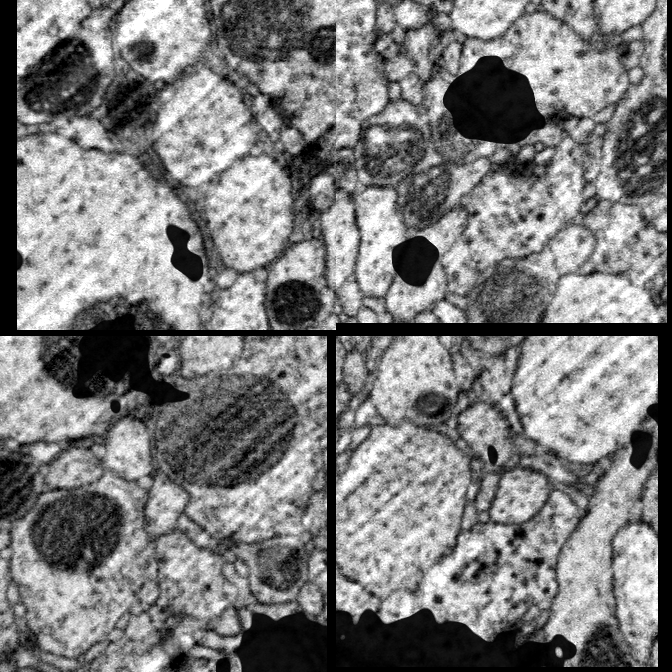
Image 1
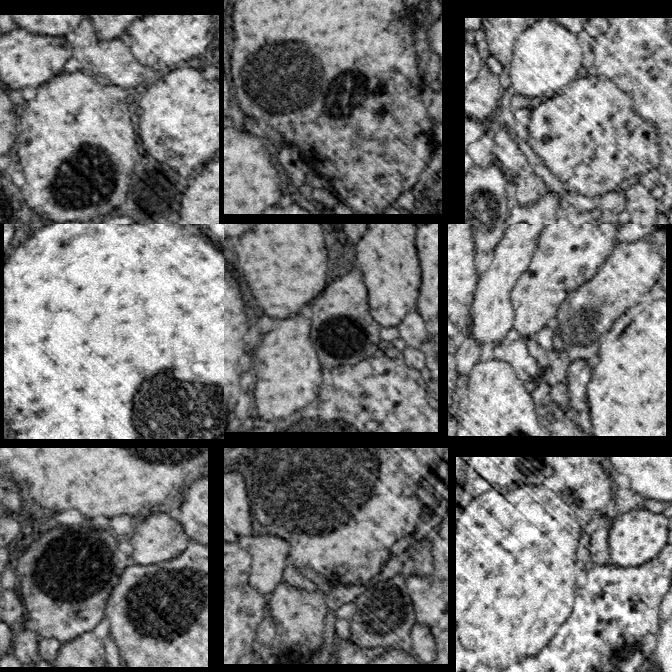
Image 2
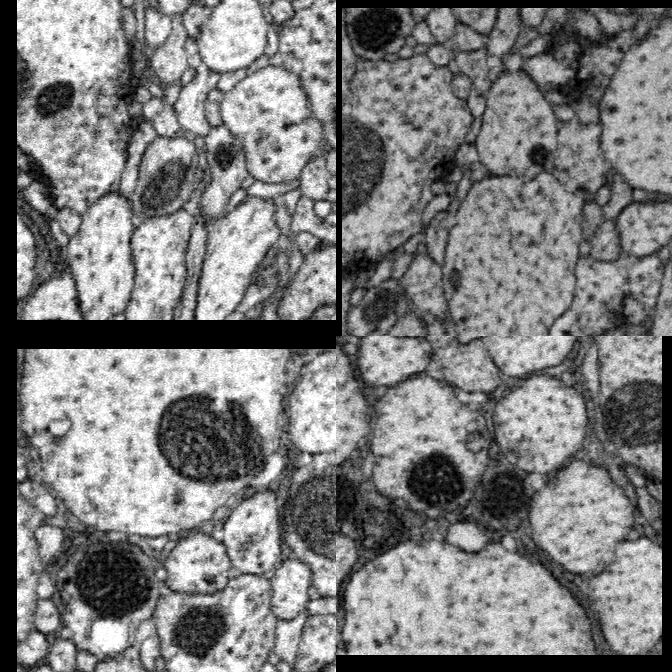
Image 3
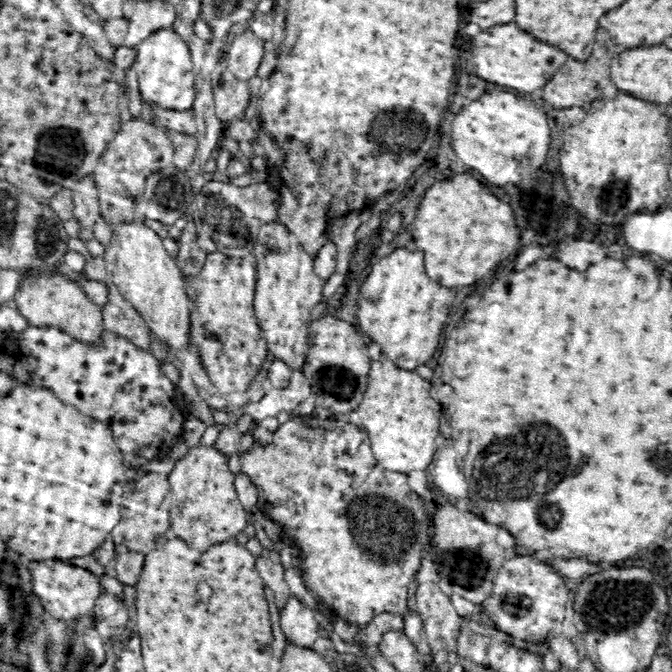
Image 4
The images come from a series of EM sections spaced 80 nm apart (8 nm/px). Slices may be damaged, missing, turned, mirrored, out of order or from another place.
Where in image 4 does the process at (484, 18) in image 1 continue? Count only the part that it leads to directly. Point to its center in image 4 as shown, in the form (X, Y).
(164, 70)

